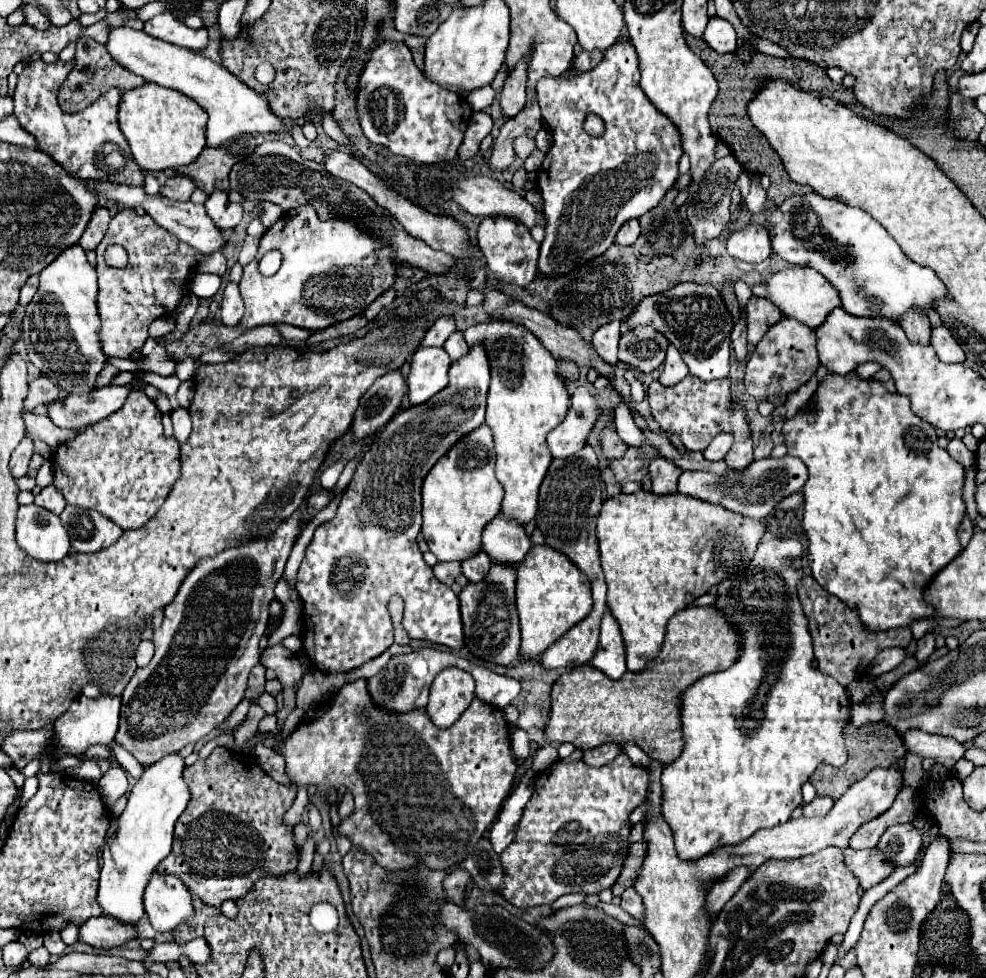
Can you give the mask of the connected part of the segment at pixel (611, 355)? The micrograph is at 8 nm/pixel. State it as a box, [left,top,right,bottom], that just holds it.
[591,320,621,364]

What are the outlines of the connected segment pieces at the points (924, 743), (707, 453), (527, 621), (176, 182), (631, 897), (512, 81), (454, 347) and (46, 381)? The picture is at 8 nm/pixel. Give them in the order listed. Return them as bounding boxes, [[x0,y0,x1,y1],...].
[[903,730,965,768],[703,434,733,460],[517,546,591,660],[161,176,195,200],[621,888,645,922],[501,58,527,118],[443,332,469,360],[25,376,61,410]]

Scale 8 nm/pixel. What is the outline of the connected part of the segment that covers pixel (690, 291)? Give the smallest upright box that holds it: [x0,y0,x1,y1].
[625,282,733,382]

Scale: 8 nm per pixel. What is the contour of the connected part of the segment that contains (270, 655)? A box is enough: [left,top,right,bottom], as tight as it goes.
[261,644,303,688]

